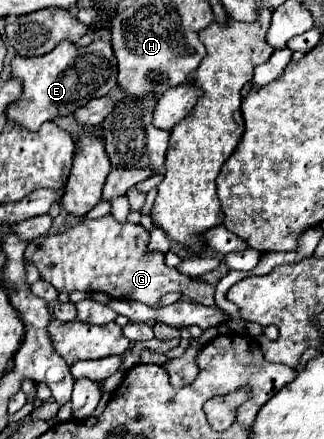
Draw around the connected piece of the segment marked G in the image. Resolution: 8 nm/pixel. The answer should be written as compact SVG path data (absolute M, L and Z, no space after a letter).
M112 216L98 220L84 220L82 224L70 228L64 234L42 236L26 246L24 262L34 264L40 278L50 282L58 292L106 292L114 298L128 298L156 308L160 298L168 292L182 292L194 302L216 306L214 290L216 286L204 282L192 282L188 276L180 274L176 268L164 264L164 254L148 248L150 234L140 224L116 224Z

